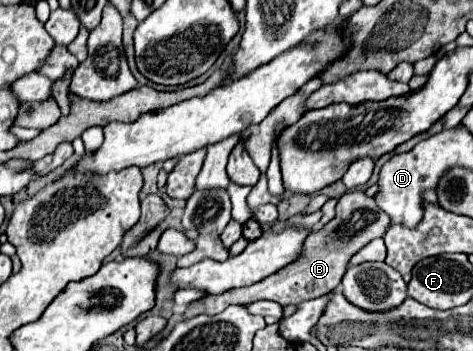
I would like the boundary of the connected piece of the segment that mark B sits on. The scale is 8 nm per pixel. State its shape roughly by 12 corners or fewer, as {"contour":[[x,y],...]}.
{"contour":[[362,191],[312,231],[298,261],[250,287],[208,295],[184,317],[270,299],[298,305],[340,285],[350,257],[390,217]]}

